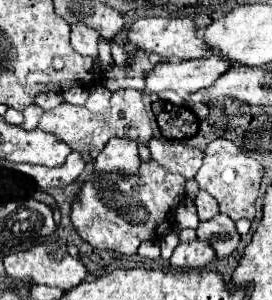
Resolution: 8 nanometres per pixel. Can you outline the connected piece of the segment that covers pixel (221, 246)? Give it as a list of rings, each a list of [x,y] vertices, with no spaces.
[[[217,214],[213,216],[213,220],[201,222],[197,226],[197,238],[209,240],[217,258],[227,258],[239,246],[239,240],[241,240],[233,220],[225,214]]]

